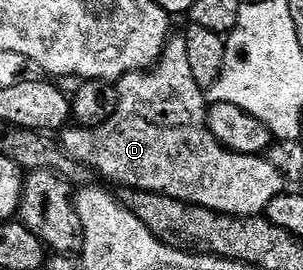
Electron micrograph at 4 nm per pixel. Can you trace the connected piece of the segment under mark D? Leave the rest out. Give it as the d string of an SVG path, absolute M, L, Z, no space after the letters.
M172 34L160 59L151 68L128 72L122 77L118 110L114 110L114 118L110 118L110 122L102 122L102 126L93 128L69 126L59 133L58 140L68 155L92 169L97 177L113 180L116 186L166 194L227 216L267 213L270 202L286 191L285 176L263 155L247 156L222 146L208 129L209 107L205 89L194 82L194 69L186 55L186 38L183 34Z

